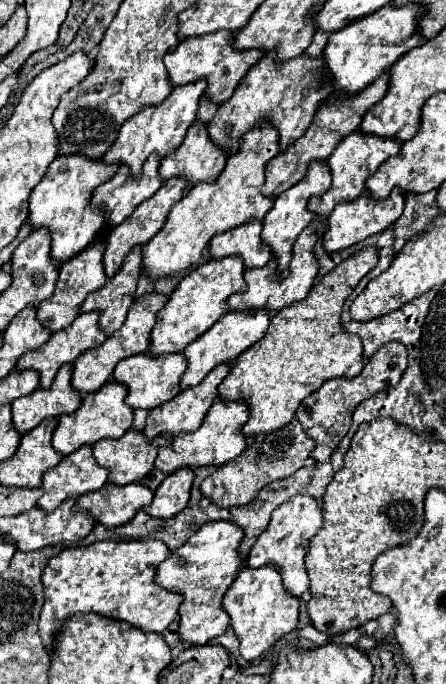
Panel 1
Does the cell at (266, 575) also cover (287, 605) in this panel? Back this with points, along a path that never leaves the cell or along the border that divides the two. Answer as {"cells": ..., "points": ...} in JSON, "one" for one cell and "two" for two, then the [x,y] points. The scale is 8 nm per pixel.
{"cells":"one","points":[[276,581]]}

